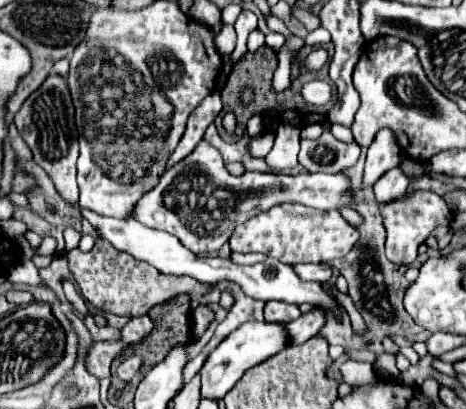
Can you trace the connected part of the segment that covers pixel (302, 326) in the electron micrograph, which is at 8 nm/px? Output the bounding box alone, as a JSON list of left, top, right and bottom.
[283,308,325,346]

